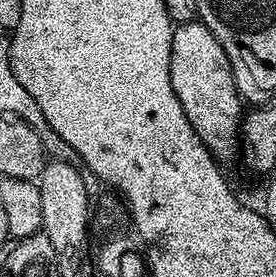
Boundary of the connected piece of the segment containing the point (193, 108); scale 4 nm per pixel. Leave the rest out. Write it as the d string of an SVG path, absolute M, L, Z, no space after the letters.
M200 22L174 27L171 42L171 86L187 114L187 122L199 134L218 161L239 152L239 129L243 119L243 101L237 91L229 59L215 34Z

